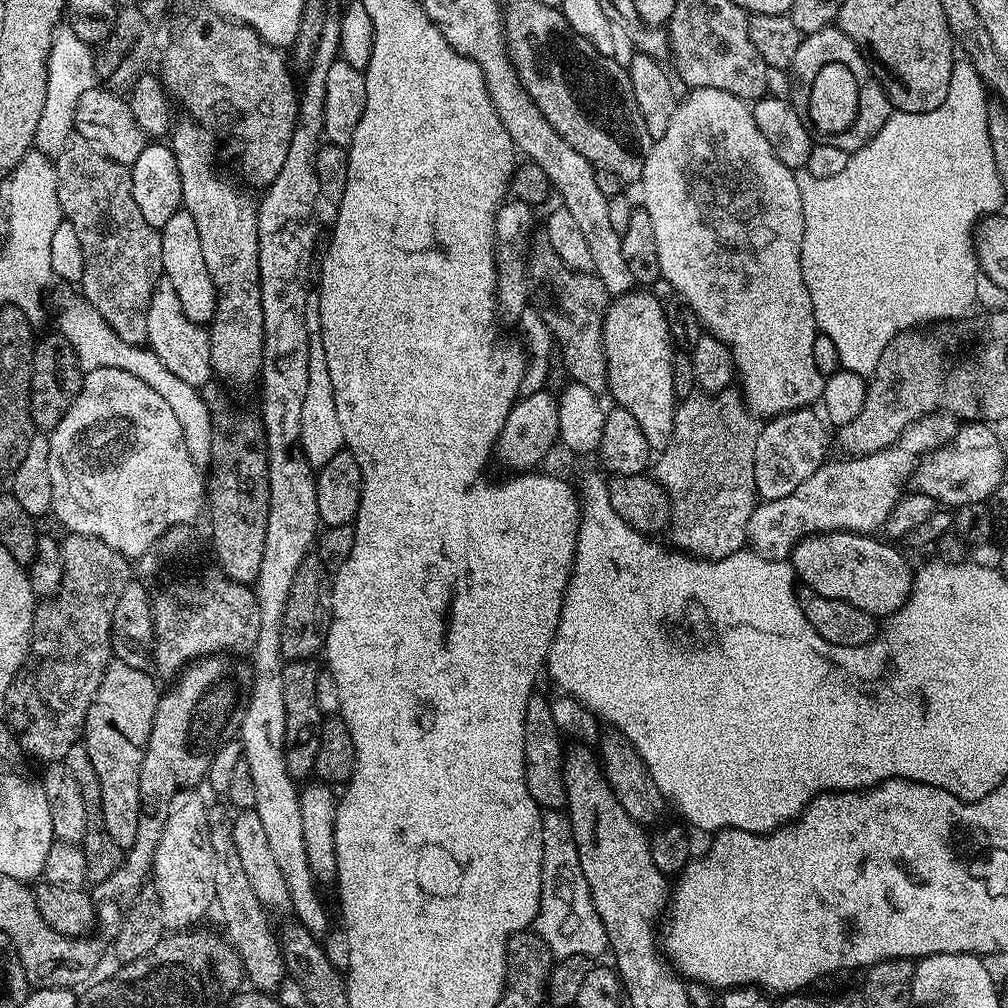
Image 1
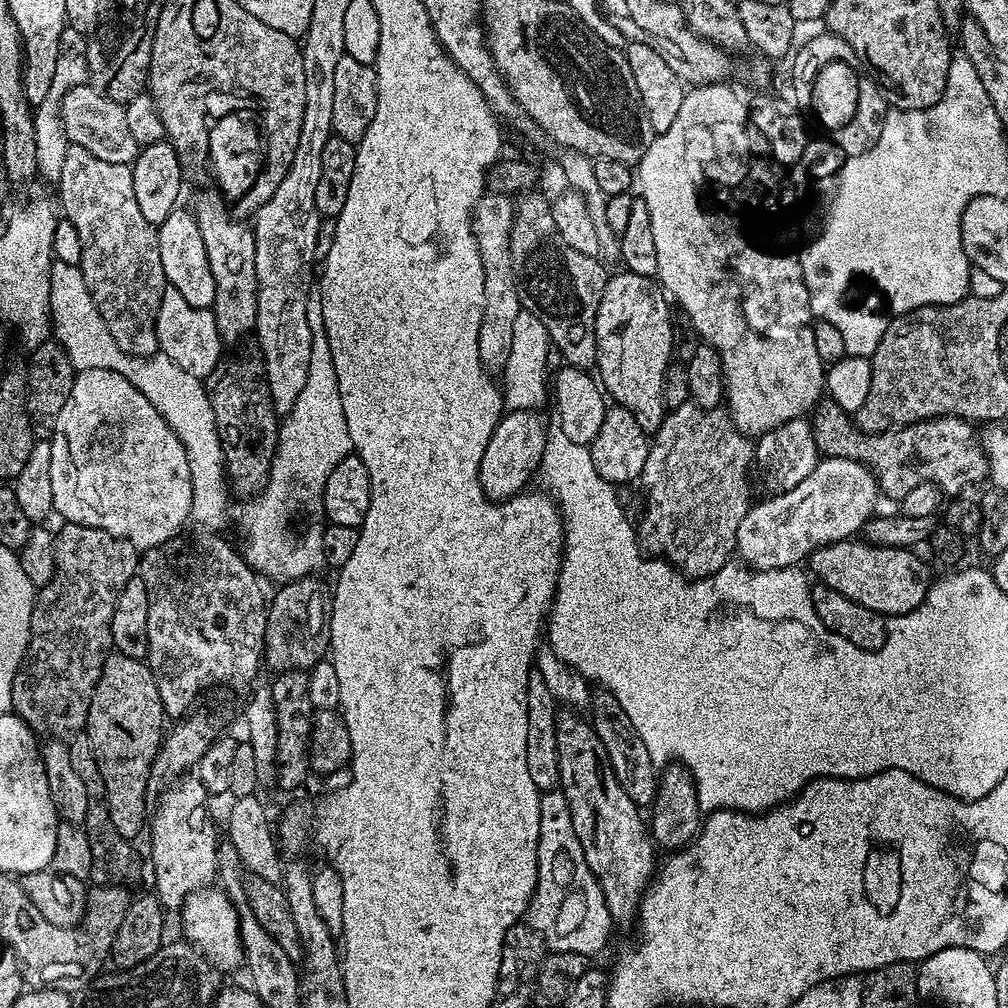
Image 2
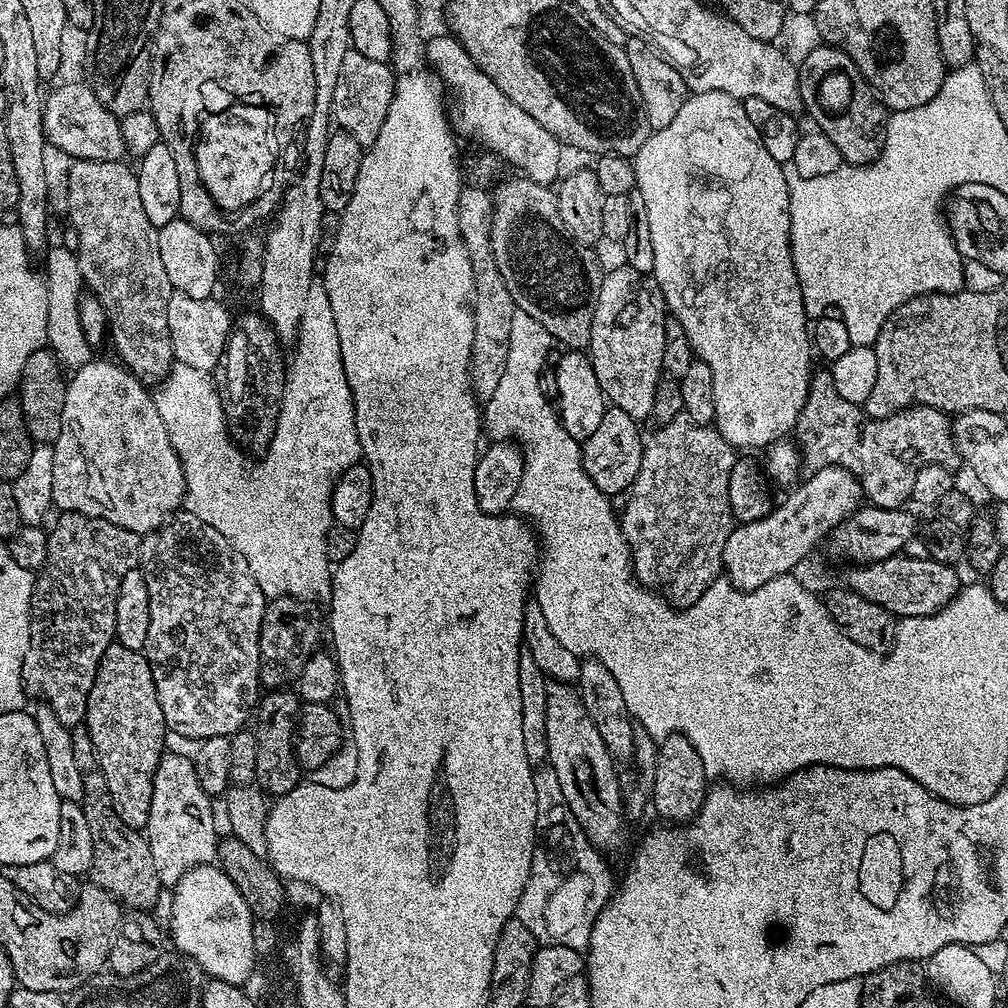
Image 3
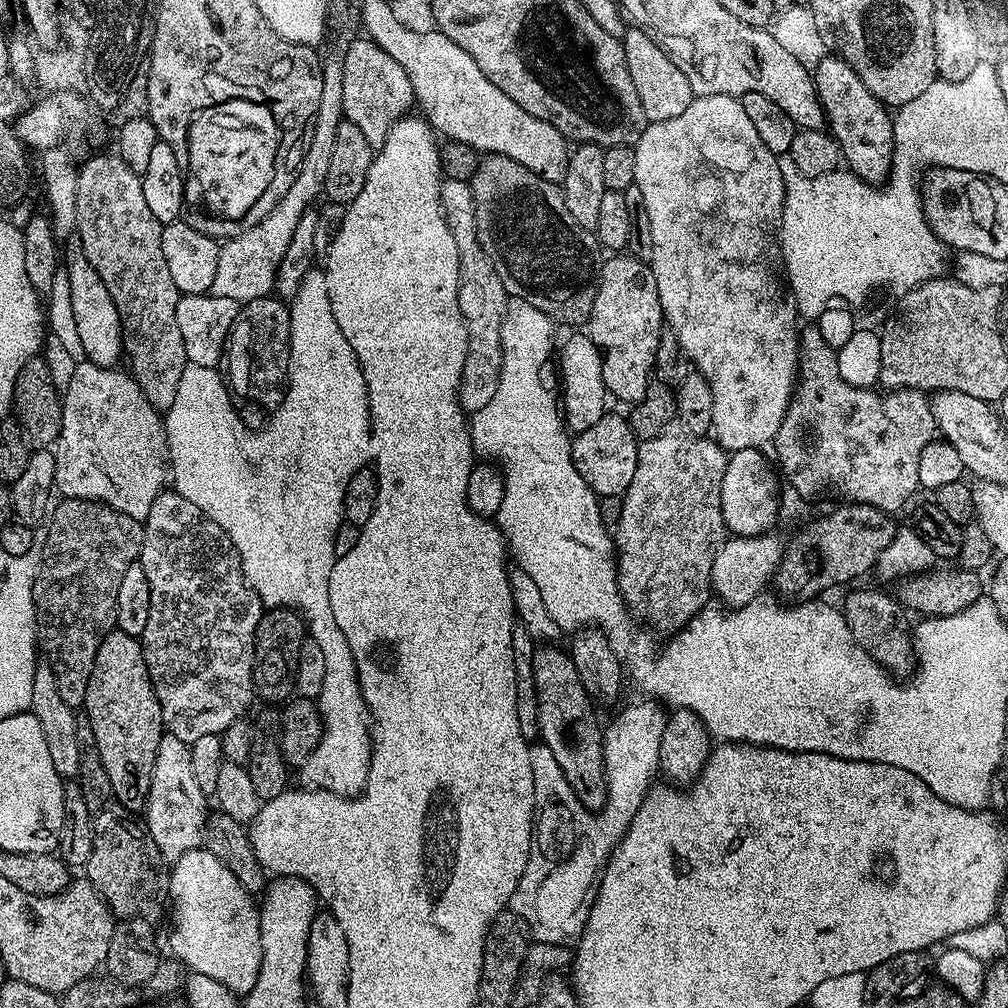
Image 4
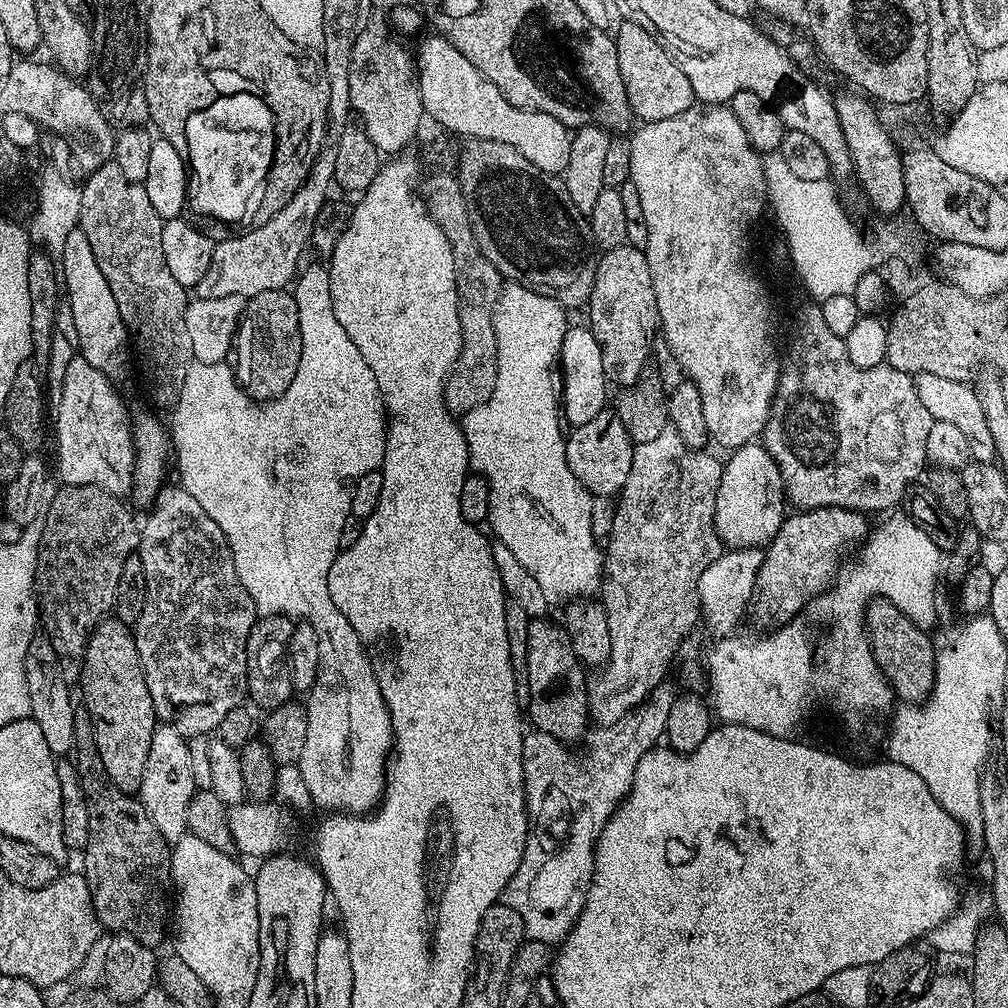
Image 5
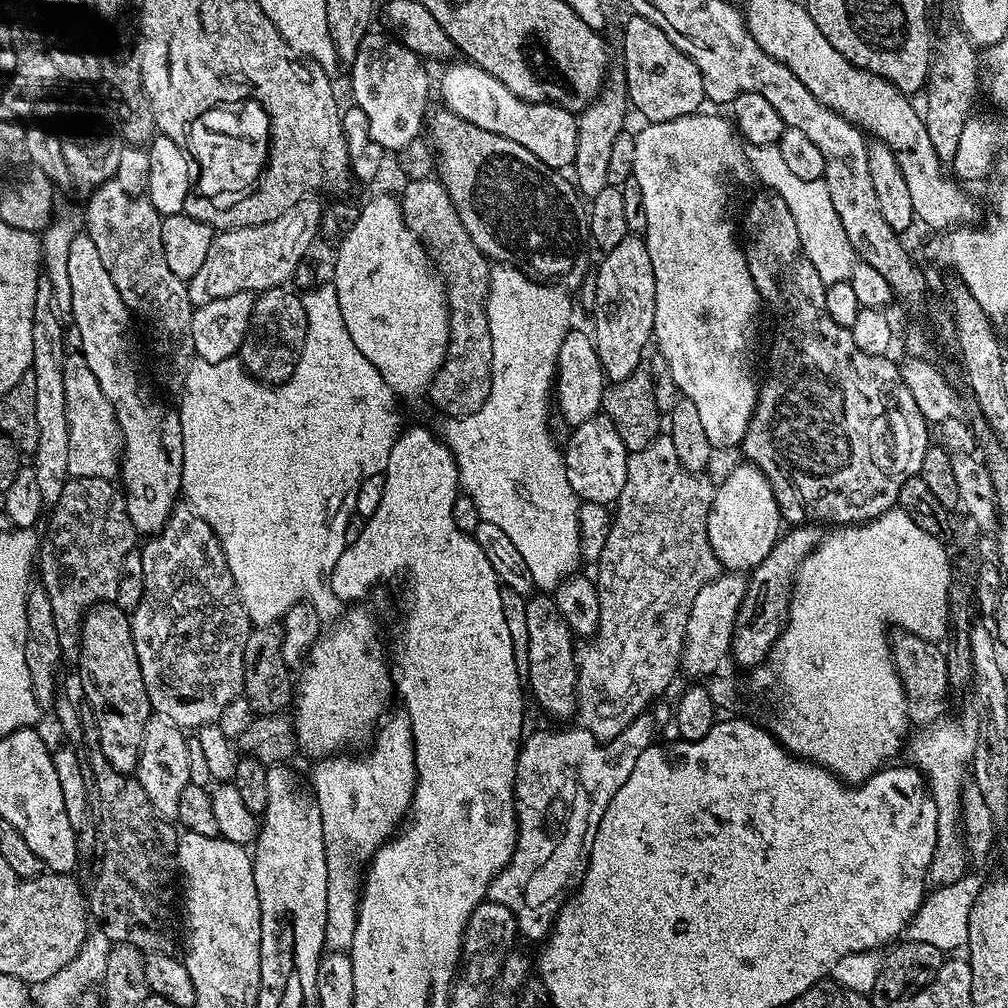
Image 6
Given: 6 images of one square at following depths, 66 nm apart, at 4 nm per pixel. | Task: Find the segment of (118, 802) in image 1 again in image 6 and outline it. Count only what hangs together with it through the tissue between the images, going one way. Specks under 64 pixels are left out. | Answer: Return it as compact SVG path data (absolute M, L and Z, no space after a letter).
M114 602L96 604L84 616L80 624L80 688L93 708L96 719L98 747L119 772L135 773L140 764L142 738L146 734L146 722L153 716L152 703L146 694L146 682L142 682L142 666L138 666L138 654L134 650L132 622L129 613Z

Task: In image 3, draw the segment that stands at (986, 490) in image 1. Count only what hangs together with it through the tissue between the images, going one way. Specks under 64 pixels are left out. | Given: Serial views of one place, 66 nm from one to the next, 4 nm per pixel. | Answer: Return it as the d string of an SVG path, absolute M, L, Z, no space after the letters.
M824 370L824 372L817 371L813 375L810 382L810 390L808 391L808 397L806 402L802 406L802 410L798 414L796 419L796 427L794 429L794 440L800 450L800 458L803 467L807 469L809 473L817 472L823 468L829 468L830 466L838 466L839 468L845 468L850 474L854 474L854 478L862 486L867 503L877 508L902 508L909 503L912 495L912 487L914 486L914 478L916 477L916 471L920 469L926 462L933 464L942 464L945 466L951 465L951 460L957 459L958 453L956 451L956 443L952 440L952 426L949 417L945 413L940 412L937 408L931 408L930 406L922 406L921 404L914 404L911 408L903 408L900 412L895 412L892 416L887 416L881 420L873 420L871 416L867 415L861 407L861 405L854 402L846 402L846 398L842 398L842 394L838 394L838 390L834 390L834 382L832 381L831 371Z

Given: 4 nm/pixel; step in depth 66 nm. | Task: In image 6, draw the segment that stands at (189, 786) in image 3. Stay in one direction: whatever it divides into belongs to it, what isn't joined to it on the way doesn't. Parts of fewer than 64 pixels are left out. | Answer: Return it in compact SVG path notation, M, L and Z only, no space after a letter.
M153 714L146 722L146 734L142 738L140 764L136 767L135 777L142 790L146 790L146 798L154 806L159 816L175 818L178 814L178 798L182 798L182 790L186 790L190 778L189 737L185 729L180 728L170 718Z

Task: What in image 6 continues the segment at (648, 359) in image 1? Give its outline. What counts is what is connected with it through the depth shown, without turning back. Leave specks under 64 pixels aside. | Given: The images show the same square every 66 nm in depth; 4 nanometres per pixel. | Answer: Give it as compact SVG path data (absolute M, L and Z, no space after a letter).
M629 234L618 242L618 246L607 249L603 253L604 261L600 269L594 272L596 281L596 293L594 294L594 306L590 309L592 316L592 328L596 342L596 353L600 359L600 365L605 377L609 381L625 380L630 378L641 367L640 355L644 347L649 347L653 339L652 327L654 326L654 265L650 262L650 250L646 246L643 235Z

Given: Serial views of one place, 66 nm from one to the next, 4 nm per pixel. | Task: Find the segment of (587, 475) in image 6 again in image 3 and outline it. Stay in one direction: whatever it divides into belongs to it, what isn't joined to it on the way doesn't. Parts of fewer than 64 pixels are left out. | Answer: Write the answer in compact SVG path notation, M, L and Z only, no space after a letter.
M605 407L602 422L598 422L598 430L590 434L590 438L582 441L580 453L586 474L609 498L627 493L631 489L634 478L638 478L638 470L642 466L642 454L646 443L645 437L640 437L641 425L626 410L621 408Z

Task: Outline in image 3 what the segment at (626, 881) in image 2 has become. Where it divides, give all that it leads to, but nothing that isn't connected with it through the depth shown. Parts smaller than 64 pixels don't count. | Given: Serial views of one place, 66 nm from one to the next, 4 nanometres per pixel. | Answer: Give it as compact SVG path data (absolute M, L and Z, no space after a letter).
M552 682L548 685L546 746L547 763L558 778L558 786L562 786L562 794L586 838L601 853L618 851L624 844L626 792L623 787L620 789L617 761L609 754L602 734L598 734L598 726L594 726L579 691L571 684Z

